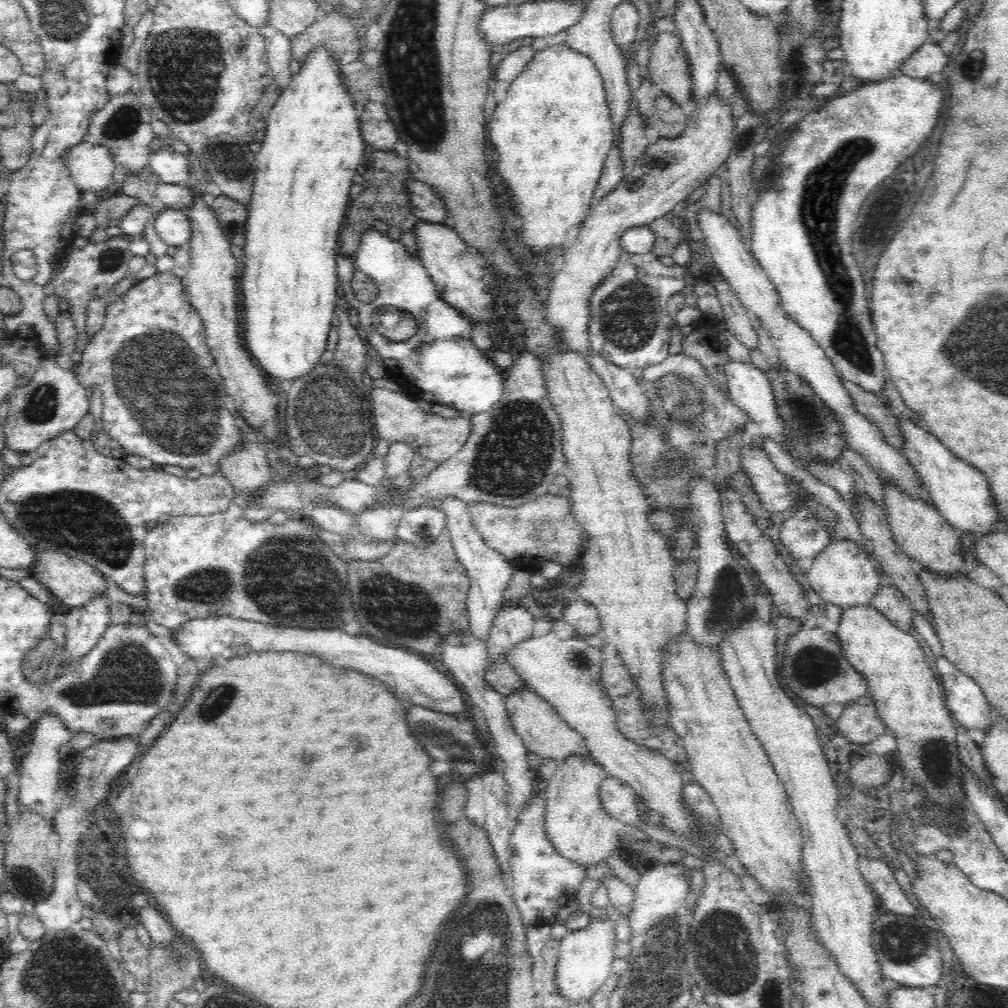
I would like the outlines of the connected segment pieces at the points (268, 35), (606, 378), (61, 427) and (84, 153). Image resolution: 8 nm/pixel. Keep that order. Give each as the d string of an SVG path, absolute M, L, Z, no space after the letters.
M270 25L265 26L259 33L266 41L269 67L273 74L273 84L276 91L278 91L278 96L280 96L293 79L290 71L290 64L292 63L291 42L278 29L274 29Z
M591 351L591 354L591 369L603 380L615 409L623 410L640 422L646 420L650 403L646 399L643 382L635 379L631 372L612 366L600 356L594 356L594 352Z
M44 360L42 368L36 372L26 386L16 388L9 398L7 419L4 425L5 443L8 448L18 452L34 452L42 443L56 438L60 433L73 431L77 424L89 413L88 396L76 379L74 372L64 371L55 360Z
M84 140L67 152L66 168L80 192L104 192L112 183L114 161L104 146Z

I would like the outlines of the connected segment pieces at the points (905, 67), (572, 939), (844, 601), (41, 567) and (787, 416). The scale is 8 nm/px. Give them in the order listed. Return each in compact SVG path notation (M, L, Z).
M936 42L923 44L910 58L901 66L900 74L915 79L928 80L928 78L939 78L940 72L948 68L950 53L944 53L942 47Z
M600 912L594 913L591 923L583 929L568 931L560 940L559 956L554 966L554 984L558 994L568 1003L576 1003L590 1000L606 979L612 975L611 964L614 962L615 954L613 944L615 943L615 930L612 920L602 919L598 916Z
M831 540L813 560L806 579L812 591L826 604L838 606L844 611L848 608L868 606L881 587L878 574L874 570L874 559L870 559L866 551L852 541Z
M44 551L37 555L32 564L30 574L41 582L49 592L56 596L62 604L70 606L71 609L82 608L87 602L105 595L107 580L104 574L98 572L93 566L78 558L72 558L58 551Z
M768 368L762 372L768 377L776 401L776 411L786 429L786 437L788 437L786 452L790 457L800 462L804 469L812 462L823 462L825 466L832 466L839 462L844 454L843 450L848 447L841 418L818 398L808 383L790 369Z

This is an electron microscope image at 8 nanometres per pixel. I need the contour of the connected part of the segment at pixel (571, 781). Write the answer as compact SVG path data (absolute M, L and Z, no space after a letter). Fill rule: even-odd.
M571 756L558 764L554 776L543 784L546 837L554 851L579 868L583 868L585 875L590 867L596 867L601 862L608 863L608 858L621 852L619 839L623 835L651 841L639 828L629 828L607 816L598 798L600 786L605 778L604 769L594 759Z

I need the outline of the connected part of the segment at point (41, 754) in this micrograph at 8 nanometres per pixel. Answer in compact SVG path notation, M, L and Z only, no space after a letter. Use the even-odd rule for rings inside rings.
M42 712L40 718L32 724L32 741L28 745L26 754L16 769L19 774L18 806L19 814L32 814L40 816L43 820L50 822L58 810L58 803L55 801L54 794L61 786L58 779L61 765L60 746L68 742L73 735L71 728L65 720L55 712Z

